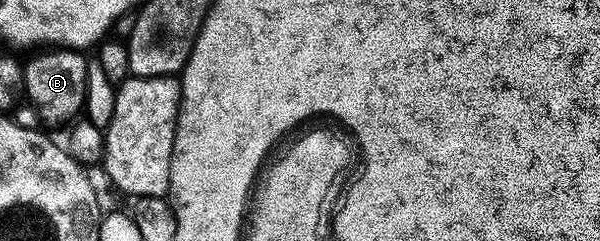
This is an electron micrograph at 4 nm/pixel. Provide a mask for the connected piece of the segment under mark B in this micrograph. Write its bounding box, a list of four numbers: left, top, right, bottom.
[24,47,88,125]

